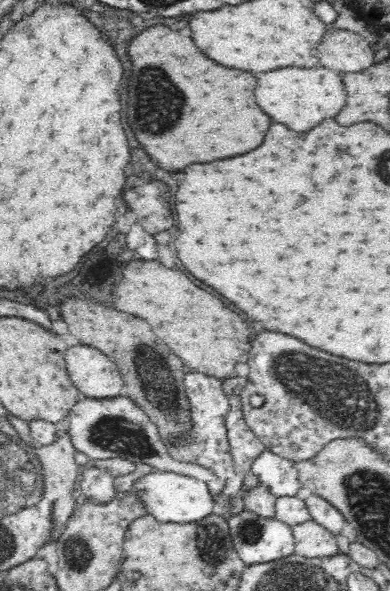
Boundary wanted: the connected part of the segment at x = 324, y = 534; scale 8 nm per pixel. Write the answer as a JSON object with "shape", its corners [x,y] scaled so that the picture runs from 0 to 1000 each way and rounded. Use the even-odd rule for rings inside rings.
{"shape":[[[805,882],[746,890],[759,941],[785,946],[826,946],[869,939],[864,909]]]}

